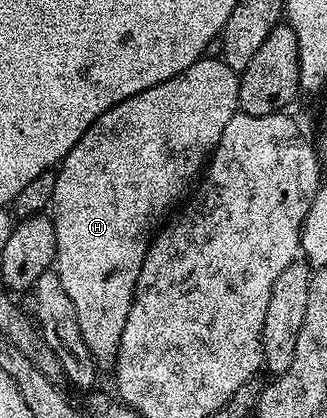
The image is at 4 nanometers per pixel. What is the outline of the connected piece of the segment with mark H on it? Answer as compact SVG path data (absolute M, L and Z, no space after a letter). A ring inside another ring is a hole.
M205 57L190 65L183 75L170 77L170 81L162 81L102 113L58 165L50 207L56 234L54 270L62 281L62 289L66 289L70 301L74 301L79 328L97 368L115 368L122 329L126 329L126 317L130 317L130 305L148 244L169 214L168 207L175 208L176 199L185 198L188 182L195 180L209 162L226 125L238 114L239 106L239 74L231 71L223 58Z

